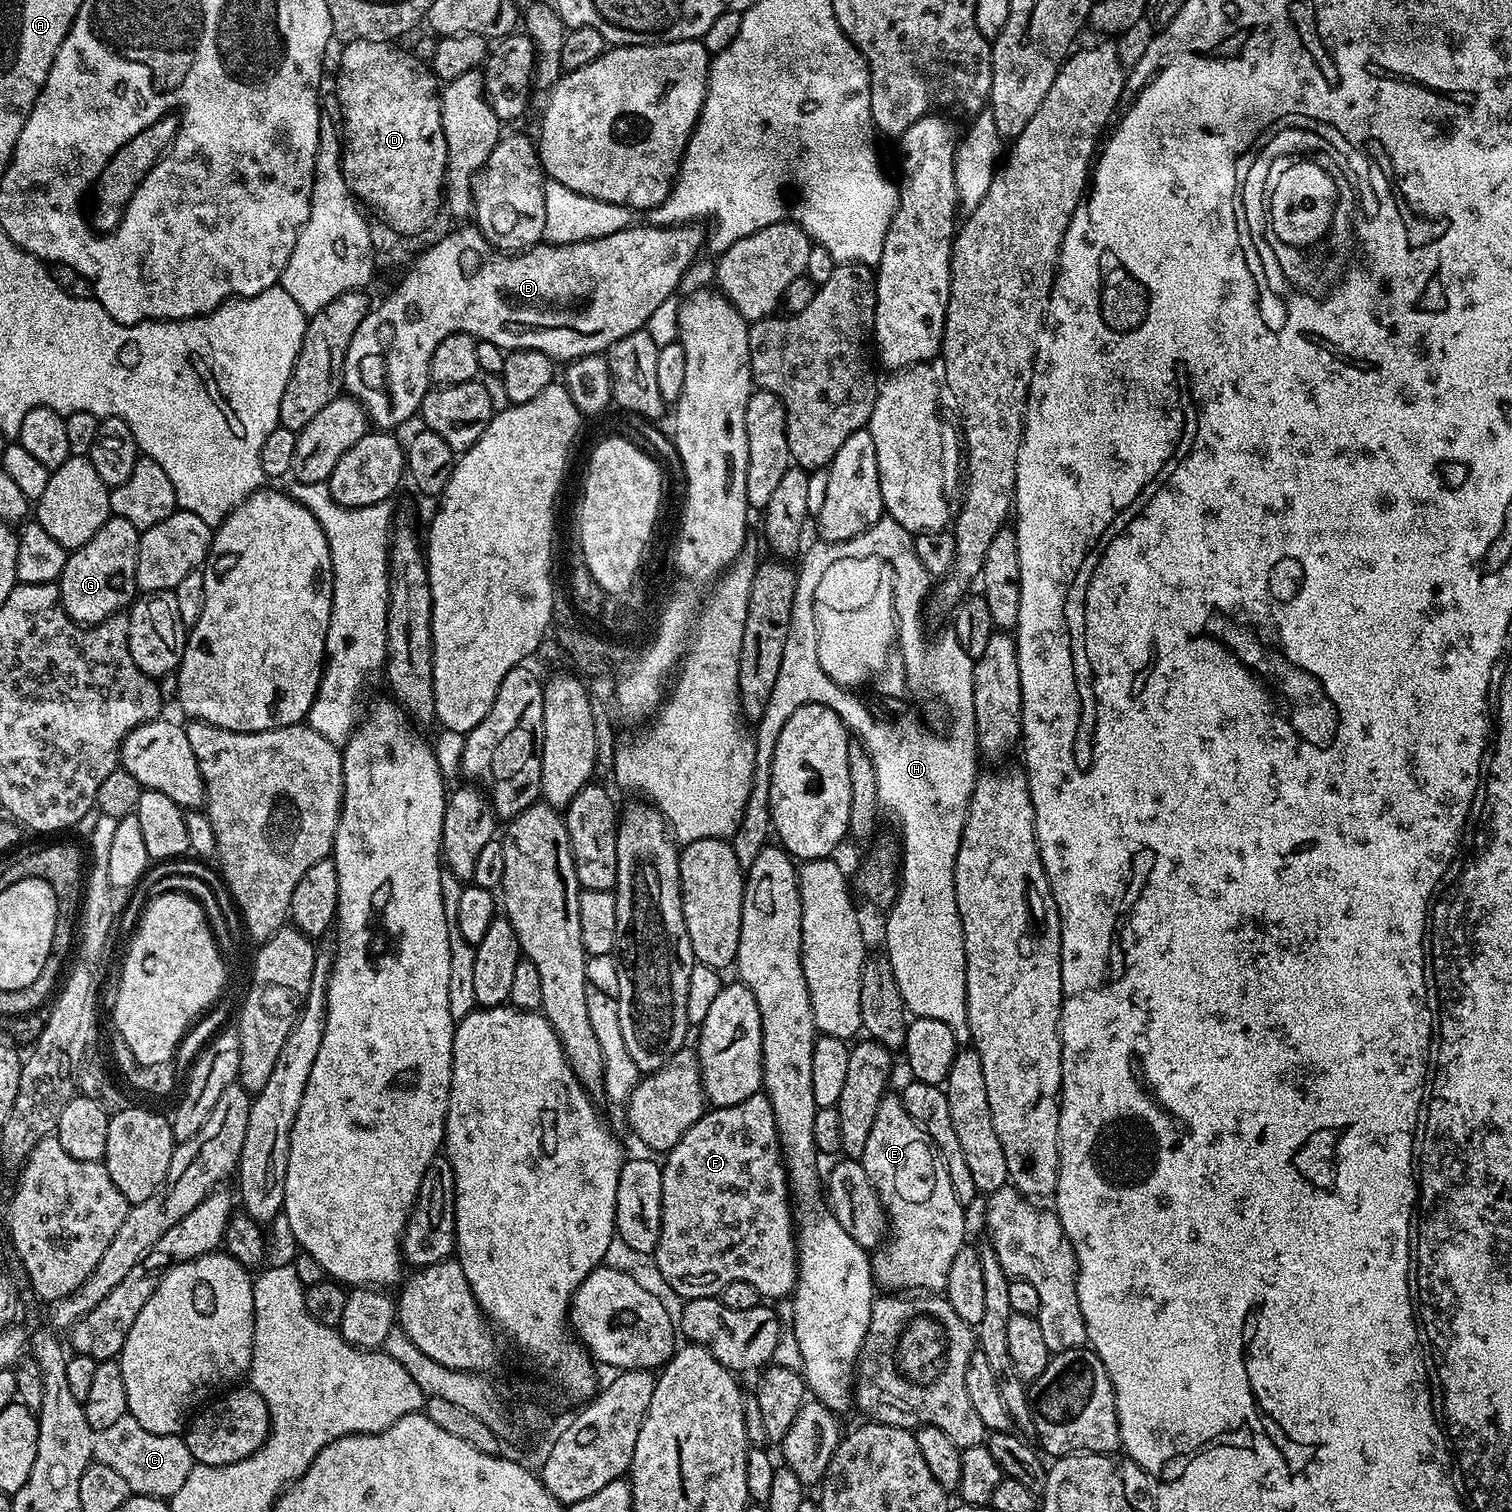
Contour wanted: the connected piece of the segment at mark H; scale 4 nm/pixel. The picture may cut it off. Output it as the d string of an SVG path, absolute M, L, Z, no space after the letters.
M887 514L880 517L878 522L874 522L874 526L870 526L862 534L858 534L854 538L850 538L846 542L834 542L833 544L825 544L823 542L816 542L816 545L809 550L808 553L803 553L804 561L798 564L798 575L796 577L796 593L794 594L794 606L792 607L792 621L790 622L790 630L788 631L788 637L786 638L786 650L782 650L782 666L778 666L778 682L774 682L774 690L770 694L770 702L766 702L766 710L762 714L762 718L758 721L754 728L754 735L756 738L756 780L760 782L767 782L772 778L772 755L774 754L774 746L778 742L778 734L782 734L782 726L786 722L786 718L790 718L790 714L794 714L794 710L798 710L798 706L806 706L807 704L821 704L826 706L830 710L834 710L841 718L844 719L845 725L855 735L858 740L863 744L865 750L868 752L870 758L873 760L874 771L878 780L878 798L880 799L880 808L886 810L886 808L896 808L896 816L900 819L900 840L902 845L902 875L898 880L898 891L896 893L896 901L893 902L892 907L887 909L886 916L888 921L884 924L884 940L888 943L888 949L886 949L886 955L890 966L894 966L894 978L898 978L898 990L902 990L902 998L904 1004L908 1007L909 1013L913 1017L921 1016L922 1018L938 1018L938 1022L946 1022L946 1026L950 1026L950 1030L956 1032L957 1041L964 1042L969 1039L968 1034L968 1007L966 1006L966 950L964 949L964 931L962 930L962 922L960 921L960 915L958 914L958 902L954 898L954 866L956 864L944 864L944 852L936 852L936 848L958 848L962 842L962 830L964 829L964 823L968 817L968 803L972 797L972 791L976 788L976 781L978 779L978 771L976 772L976 760L978 761L978 745L976 742L976 723L974 722L974 678L972 677L972 665L973 661L966 654L966 650L962 650L962 646L958 646L956 636L951 630L944 630L944 633L936 640L936 645L932 650L925 651L924 662L928 664L929 670L931 670L938 682L940 692L944 695L944 700L947 700L948 710L946 710L946 716L944 716L944 724L940 730L934 730L934 732L926 732L924 728L918 726L918 732L916 732L916 726L914 726L914 718L908 718L902 722L902 726L882 726L878 722L872 722L872 718L866 714L866 708L872 706L878 696L872 694L872 692L864 692L864 690L854 690L856 694L855 700L844 700L847 690L845 688L838 688L830 682L830 678L826 676L824 668L822 668L822 660L820 660L820 628L821 624L811 621L811 595L812 587L816 584L816 581L820 580L821 571L825 569L829 561L832 561L833 557L840 557L840 552L884 552L884 556L888 556L888 561L892 560L893 564L896 564L897 576L900 576L900 581L897 581L897 608L900 612L900 620L907 624L907 626L914 626L920 620L920 612L925 611L926 601L930 596L930 577L922 566L922 562L918 562L918 554L914 547L913 533L907 532L904 527L896 521L893 516Z

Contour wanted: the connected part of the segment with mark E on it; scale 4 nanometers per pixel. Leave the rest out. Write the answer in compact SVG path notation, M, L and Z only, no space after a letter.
M886 1094L878 1106L878 1115L874 1118L874 1127L870 1130L870 1139L866 1141L863 1166L876 1187L876 1193L888 1215L890 1235L879 1250L871 1253L872 1279L881 1289L904 1294L909 1290L919 1290L924 1294L940 1294L947 1289L950 1264L960 1248L965 1247L964 1212L965 1205L956 1197L954 1186L950 1182L948 1167L940 1157L932 1139L924 1132L923 1126L914 1122L906 1110L899 1095Z

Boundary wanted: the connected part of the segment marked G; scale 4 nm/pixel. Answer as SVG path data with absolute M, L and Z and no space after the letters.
M111 515L90 542L69 555L58 581L60 604L69 618L85 626L97 624L123 613L131 605L138 595L136 567L140 533L141 529L126 522L126 518Z

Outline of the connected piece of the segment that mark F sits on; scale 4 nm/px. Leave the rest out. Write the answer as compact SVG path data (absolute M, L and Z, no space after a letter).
M763 1091L755 1092L746 1102L726 1106L713 1107L705 1111L703 1116L682 1134L679 1142L666 1153L662 1160L662 1226L658 1246L654 1253L656 1268L660 1276L677 1292L688 1300L703 1296L719 1297L720 1292L730 1282L750 1282L754 1290L758 1290L761 1298L768 1296L772 1300L791 1297L796 1286L796 1228L794 1227L794 1204L788 1190L788 1174L784 1171L784 1153L780 1150L780 1135L774 1122L774 1110L770 1106L770 1098Z

